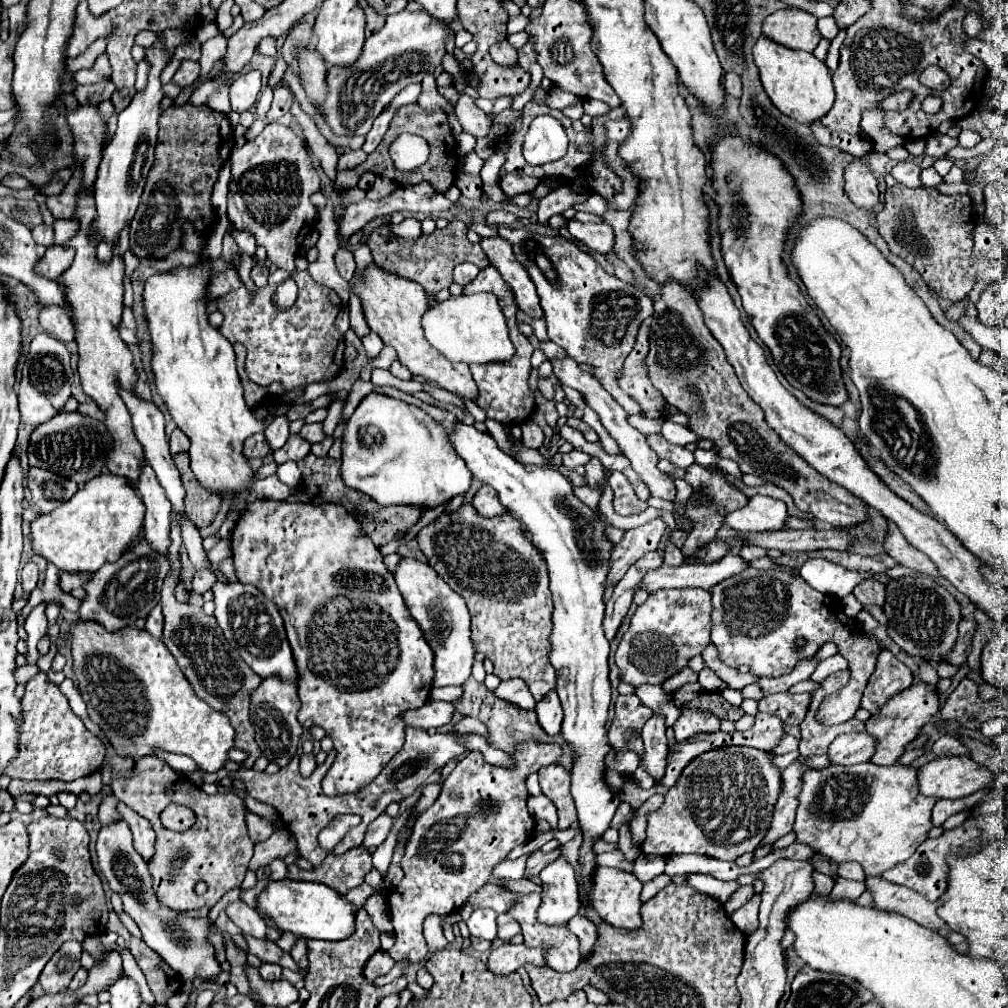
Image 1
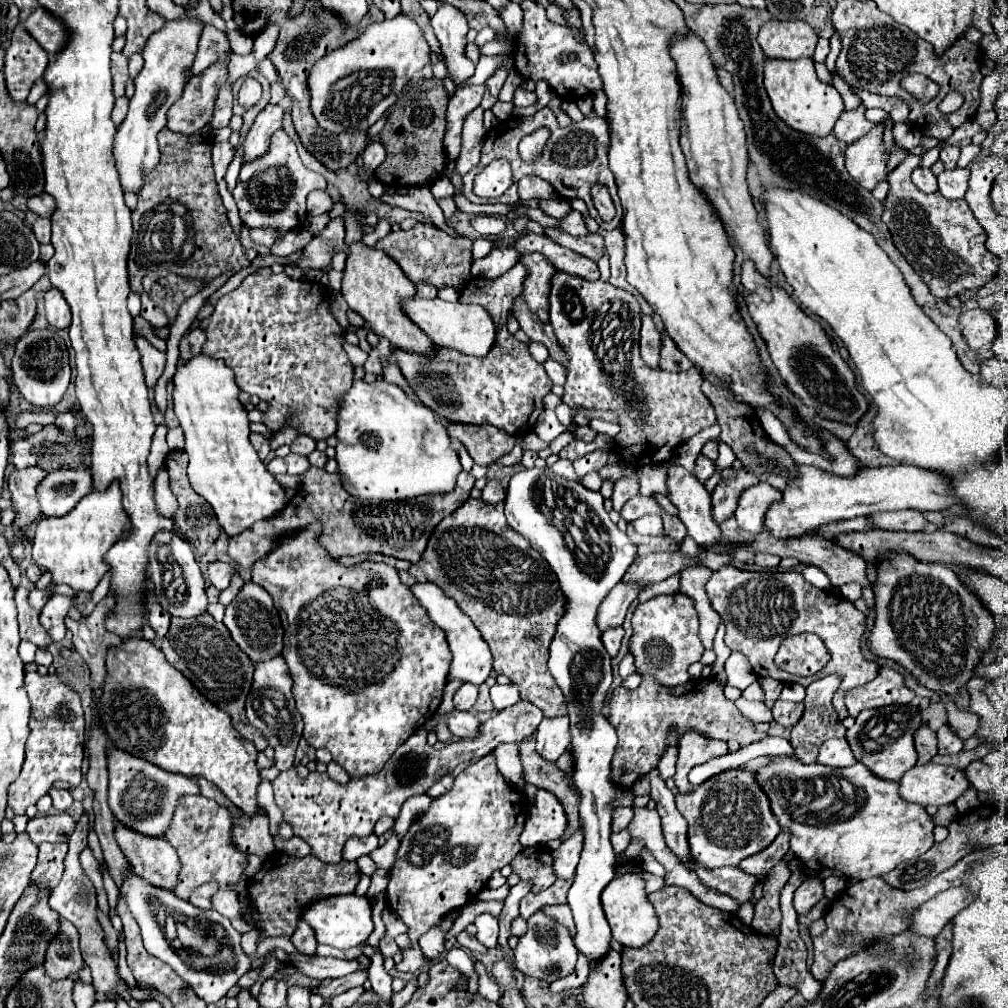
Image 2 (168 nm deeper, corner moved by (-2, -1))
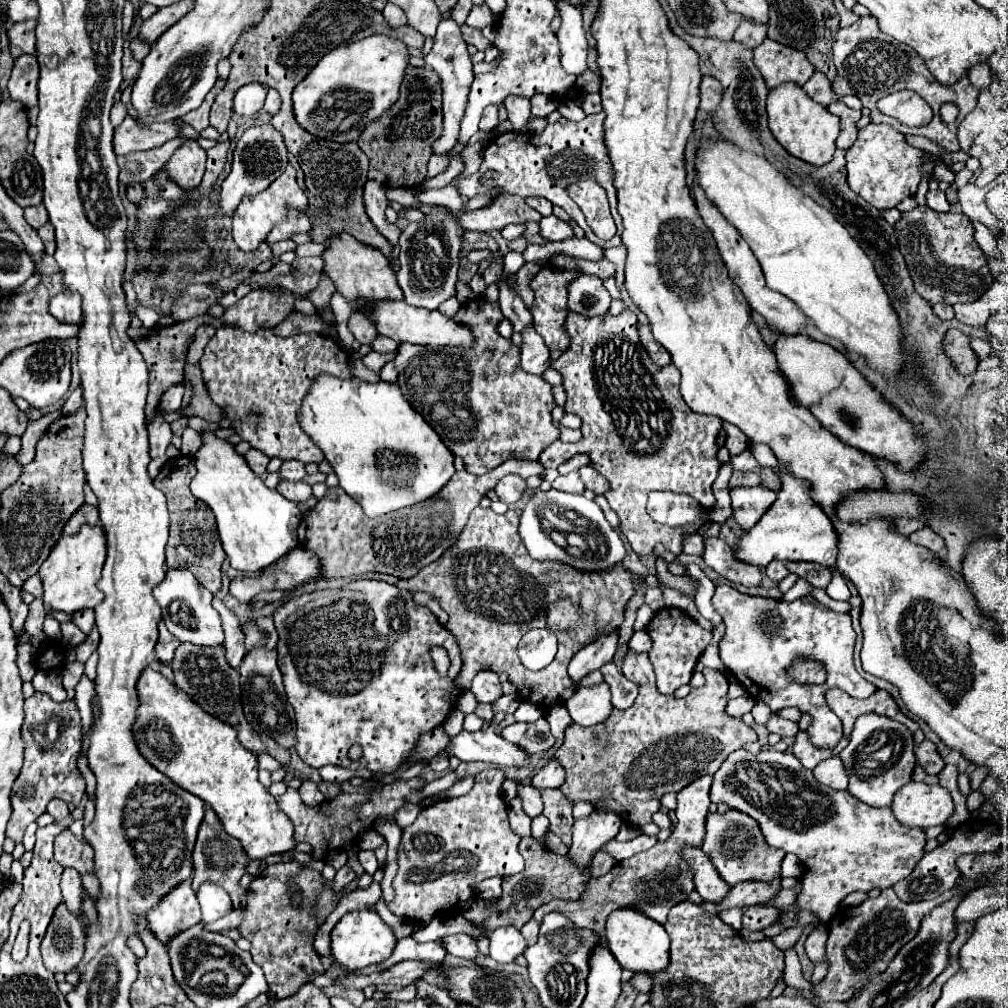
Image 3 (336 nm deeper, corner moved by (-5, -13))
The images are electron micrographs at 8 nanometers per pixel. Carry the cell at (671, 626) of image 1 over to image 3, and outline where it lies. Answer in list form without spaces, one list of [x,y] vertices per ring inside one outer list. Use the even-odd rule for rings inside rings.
[[[664,608],[664,610],[656,612],[654,618],[650,620],[646,632],[652,638],[652,650],[648,652],[648,658],[656,672],[658,690],[662,694],[674,694],[682,684],[688,684],[692,680],[694,666],[696,666],[700,654],[710,644],[712,632],[704,630],[694,618],[690,618],[682,610],[676,610],[676,614],[674,614],[672,608]]]

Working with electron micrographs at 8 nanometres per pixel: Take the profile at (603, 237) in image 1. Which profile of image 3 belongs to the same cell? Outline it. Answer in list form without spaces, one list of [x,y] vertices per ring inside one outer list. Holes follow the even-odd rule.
[[[554,214],[552,216],[546,216],[540,220],[540,234],[552,242],[556,240],[570,240],[574,238],[574,230],[568,222],[556,218]]]

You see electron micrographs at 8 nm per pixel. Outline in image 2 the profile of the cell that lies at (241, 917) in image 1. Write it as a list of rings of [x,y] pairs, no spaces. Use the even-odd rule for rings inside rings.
[[[219,890],[217,894],[211,896],[211,902],[213,902],[213,910],[223,914],[225,918],[237,918],[239,916],[239,900],[237,900],[235,892]]]

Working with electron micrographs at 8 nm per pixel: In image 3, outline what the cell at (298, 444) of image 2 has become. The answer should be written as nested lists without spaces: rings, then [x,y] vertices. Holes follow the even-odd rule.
[[[286,460],[280,468],[280,476],[288,478],[288,480],[302,480],[306,476],[306,464],[298,462],[298,460]]]

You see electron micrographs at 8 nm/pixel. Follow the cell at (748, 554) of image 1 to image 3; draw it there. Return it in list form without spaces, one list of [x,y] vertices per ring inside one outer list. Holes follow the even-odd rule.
[[[774,560],[774,562],[770,562],[770,564],[764,568],[764,576],[768,576],[768,578],[774,580],[774,582],[780,582],[780,580],[784,580],[784,578],[788,576],[788,568],[784,566],[782,560]]]

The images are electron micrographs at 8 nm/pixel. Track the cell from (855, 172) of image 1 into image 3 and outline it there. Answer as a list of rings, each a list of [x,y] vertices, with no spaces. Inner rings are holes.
[[[868,124],[860,130],[858,140],[846,152],[848,184],[856,194],[866,198],[874,208],[886,210],[898,206],[906,196],[914,196],[922,180],[920,166],[924,152],[906,144],[904,136],[890,124]]]

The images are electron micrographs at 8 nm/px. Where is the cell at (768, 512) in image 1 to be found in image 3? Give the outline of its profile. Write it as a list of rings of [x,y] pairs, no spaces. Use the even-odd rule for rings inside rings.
[[[740,486],[734,488],[730,496],[732,496],[732,512],[734,512],[732,516],[744,532],[748,532],[776,500],[776,492],[764,486],[754,486],[754,488]]]

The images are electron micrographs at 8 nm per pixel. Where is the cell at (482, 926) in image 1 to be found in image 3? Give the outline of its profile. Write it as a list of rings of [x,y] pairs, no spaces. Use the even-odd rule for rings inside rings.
[[[500,926],[490,932],[490,956],[496,962],[514,962],[516,956],[524,954],[526,942],[518,928],[512,926]]]

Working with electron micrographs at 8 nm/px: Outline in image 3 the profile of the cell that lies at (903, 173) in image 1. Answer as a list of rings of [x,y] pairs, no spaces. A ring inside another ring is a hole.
[[[928,190],[926,204],[932,210],[936,210],[936,212],[948,212],[950,210],[950,204],[948,204],[948,200],[946,200],[946,196],[944,196],[942,190]]]

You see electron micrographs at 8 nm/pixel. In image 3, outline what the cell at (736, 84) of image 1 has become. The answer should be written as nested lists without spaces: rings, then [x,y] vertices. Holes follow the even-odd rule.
[[[704,76],[700,84],[700,110],[712,112],[722,100],[722,84],[716,78]]]

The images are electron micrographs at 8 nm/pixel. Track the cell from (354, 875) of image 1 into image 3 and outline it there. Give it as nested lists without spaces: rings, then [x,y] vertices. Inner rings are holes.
[[[346,846],[344,850],[348,854],[347,864],[352,867],[356,873],[356,878],[342,888],[340,892],[334,890],[334,882],[326,882],[318,870],[304,868],[296,860],[286,862],[286,864],[272,864],[266,866],[250,884],[248,888],[248,904],[244,908],[246,918],[240,924],[240,934],[250,940],[252,948],[252,960],[264,970],[266,982],[270,984],[270,996],[274,998],[288,998],[292,996],[302,984],[312,980],[314,976],[324,972],[322,960],[318,954],[314,954],[312,942],[316,930],[326,922],[326,916],[338,906],[338,902],[356,890],[358,878],[362,876],[364,869],[357,859],[355,849],[358,846]],[[290,884],[296,884],[302,892],[302,904],[296,908]]]

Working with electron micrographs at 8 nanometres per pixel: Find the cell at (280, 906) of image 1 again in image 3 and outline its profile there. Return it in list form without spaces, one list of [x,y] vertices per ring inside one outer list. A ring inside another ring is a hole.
[[[360,910],[360,912],[344,914],[340,918],[340,922],[334,926],[330,938],[332,938],[332,942],[330,942],[332,956],[342,966],[352,968],[352,970],[362,970],[370,964],[378,964],[378,962],[386,960],[396,946],[396,938],[394,938],[392,930],[380,920],[380,916],[374,910]]]

